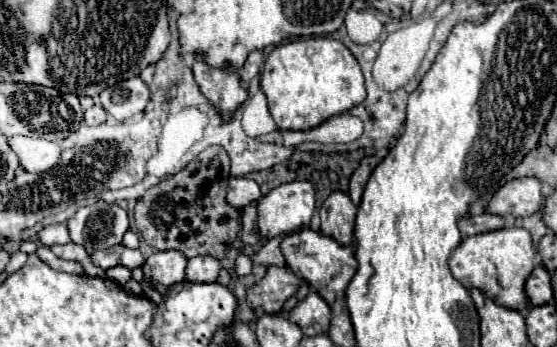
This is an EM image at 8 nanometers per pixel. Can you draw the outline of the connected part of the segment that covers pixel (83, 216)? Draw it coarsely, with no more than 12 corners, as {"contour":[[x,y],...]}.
{"contour":[[119,205],[81,207],[67,225],[73,243],[101,251],[121,243]]}

